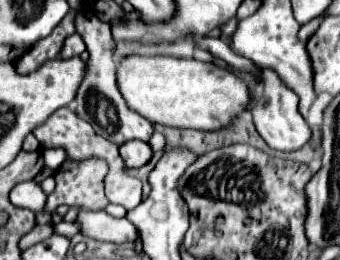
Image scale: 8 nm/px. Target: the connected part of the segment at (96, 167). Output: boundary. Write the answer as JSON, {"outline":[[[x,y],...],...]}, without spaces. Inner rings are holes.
{"outline":[[[66,160],[54,173],[56,190],[47,196],[44,210],[54,214],[60,204],[82,206],[88,210],[102,210],[108,204],[104,196],[104,178],[108,164],[104,160]]]}

